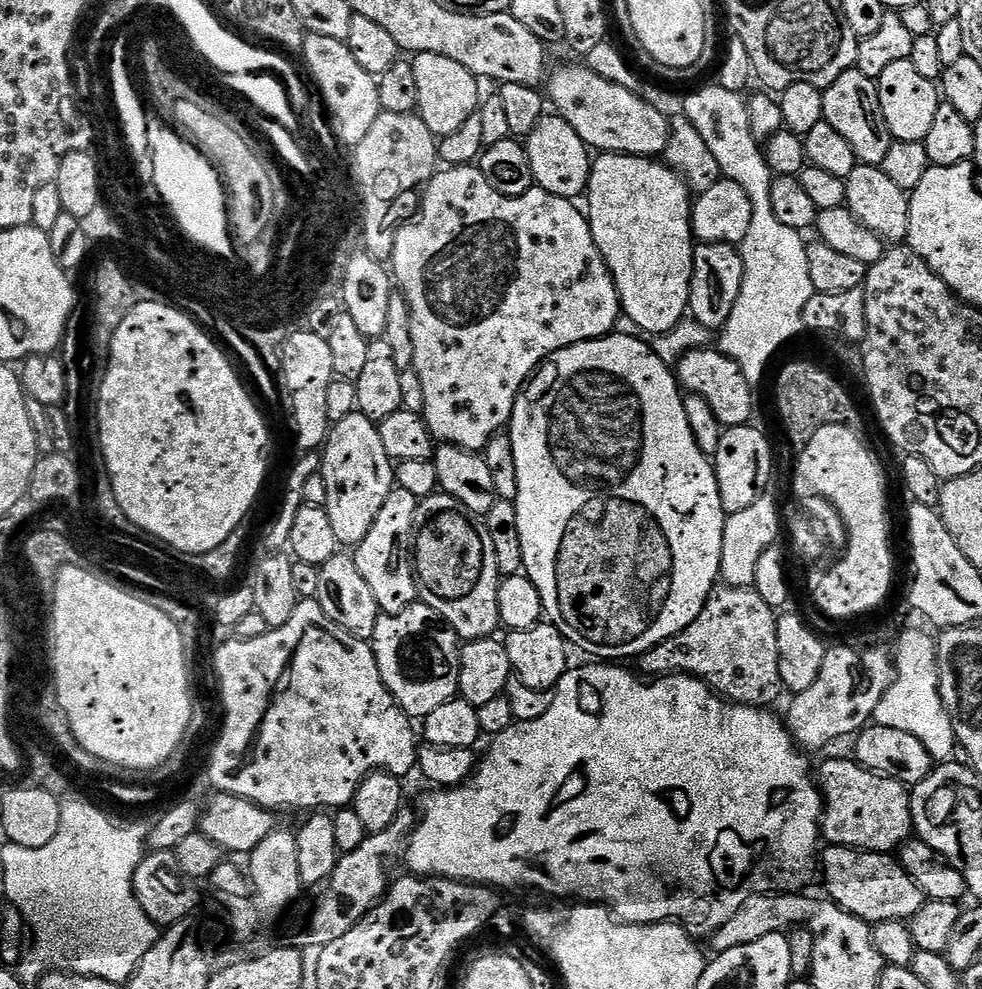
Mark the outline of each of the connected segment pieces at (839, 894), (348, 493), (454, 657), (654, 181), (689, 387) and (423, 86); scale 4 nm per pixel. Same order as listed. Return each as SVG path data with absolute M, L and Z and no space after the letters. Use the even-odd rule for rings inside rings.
M828 846L822 852L822 876L823 872L824 884L828 887L827 899L835 902L844 912L854 914L873 926L889 920L911 921L926 903L923 889L892 854Z
M352 412L342 422L331 425L328 439L322 445L324 465L318 468L326 482L326 507L334 535L341 546L355 546L370 534L382 502L394 487L394 462L382 446L377 421L366 418L360 412Z
M417 602L401 612L381 614L374 626L370 643L376 655L378 670L382 674L382 682L408 717L423 718L438 710L438 706L457 699L460 690L458 674L462 641L455 630L430 606Z
M605 152L597 155L592 161L587 200L588 225L594 234L594 242L616 283L623 315L632 318L644 334L670 331L685 319L692 285L694 200L684 177L675 168L668 167L667 163L656 158Z
M712 346L694 349L675 361L674 371L681 389L685 393L693 392L706 398L706 402L710 402L710 410L714 410L720 424L725 428L737 428L753 419L751 417L753 385L748 383L739 363L726 353Z
M425 52L415 53L412 65L414 79L418 82L418 114L438 138L454 134L454 130L458 130L466 118L477 115L482 103L481 81L473 72L466 70L466 66L454 62L454 58Z

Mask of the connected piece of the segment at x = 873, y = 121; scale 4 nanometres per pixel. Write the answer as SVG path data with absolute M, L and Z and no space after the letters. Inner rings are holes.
M855 67L844 72L829 88L823 89L824 118L854 150L856 159L862 164L883 165L886 154L890 151L893 139L890 126L886 126L886 114L882 114L882 102L878 98L876 81L866 78L860 69Z

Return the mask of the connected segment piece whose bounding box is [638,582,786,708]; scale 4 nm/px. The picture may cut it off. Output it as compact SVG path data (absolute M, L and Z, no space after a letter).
M717 583L704 609L686 630L639 657L639 671L648 678L673 674L695 676L731 703L751 704L753 708L772 706L786 692L778 670L777 619L777 609L771 608L755 587L735 588Z

